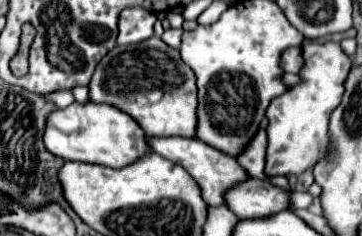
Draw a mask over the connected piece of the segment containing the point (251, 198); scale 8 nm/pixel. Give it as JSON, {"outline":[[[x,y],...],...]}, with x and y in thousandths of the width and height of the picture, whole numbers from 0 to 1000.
{"outline":[[[691,754],[646,788],[624,822],[624,873],[657,924],[746,924],[768,898],[801,890],[801,814],[746,780],[740,763]]]}

